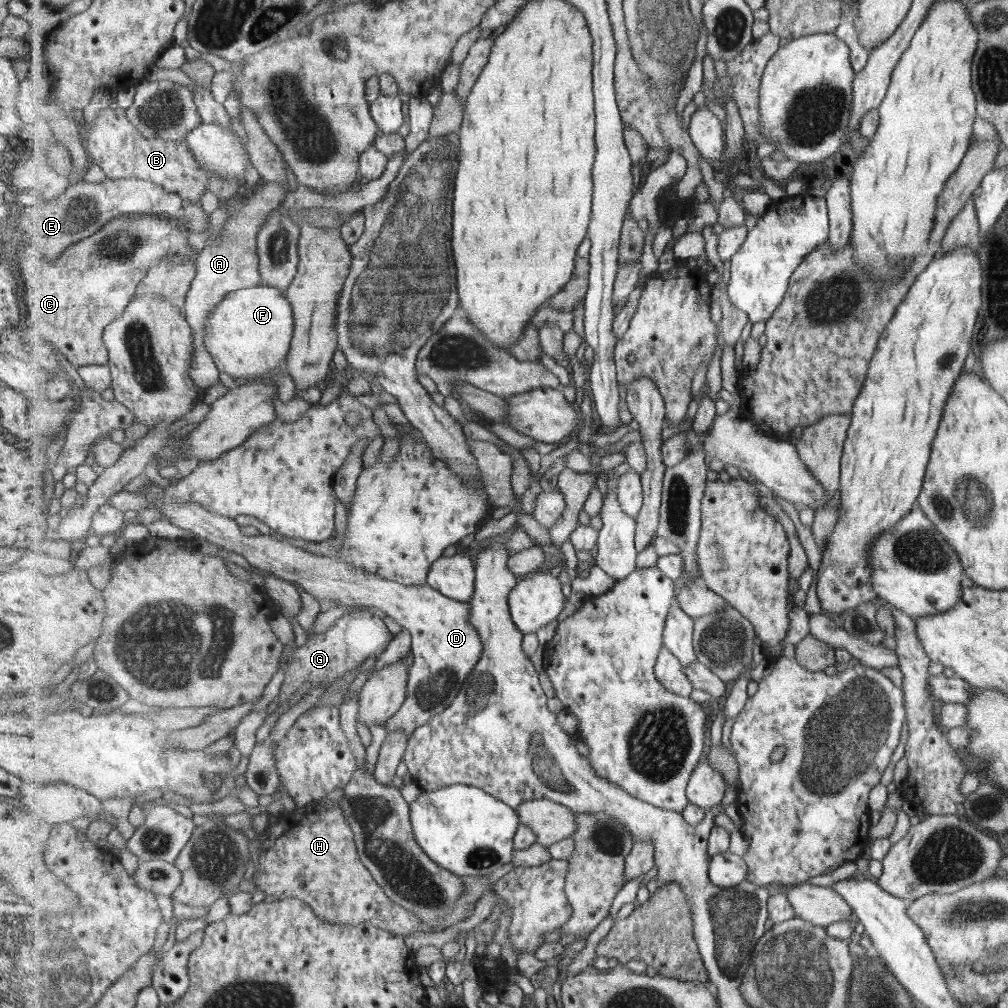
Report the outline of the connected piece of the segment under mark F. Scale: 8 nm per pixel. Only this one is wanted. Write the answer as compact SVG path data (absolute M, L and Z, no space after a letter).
M261 284L233 291L217 303L205 325L205 346L220 372L246 381L288 364L294 334L294 307L286 292Z

